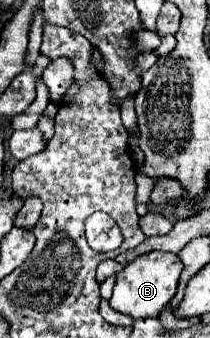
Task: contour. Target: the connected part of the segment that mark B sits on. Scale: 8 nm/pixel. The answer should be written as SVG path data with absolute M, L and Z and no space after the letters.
M151 251L129 265L123 267L123 271L117 273L115 287L113 287L113 297L109 299L111 307L119 313L129 315L131 319L147 319L147 317L159 317L165 305L173 299L177 291L177 281L181 275L183 263L175 253L165 253L165 251Z

